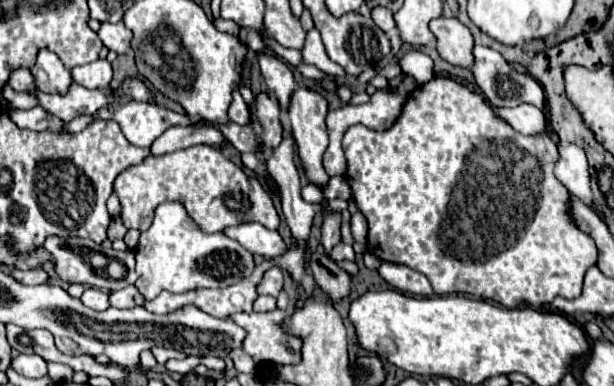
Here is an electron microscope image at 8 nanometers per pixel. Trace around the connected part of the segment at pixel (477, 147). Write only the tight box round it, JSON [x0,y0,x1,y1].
[343,76,597,308]

